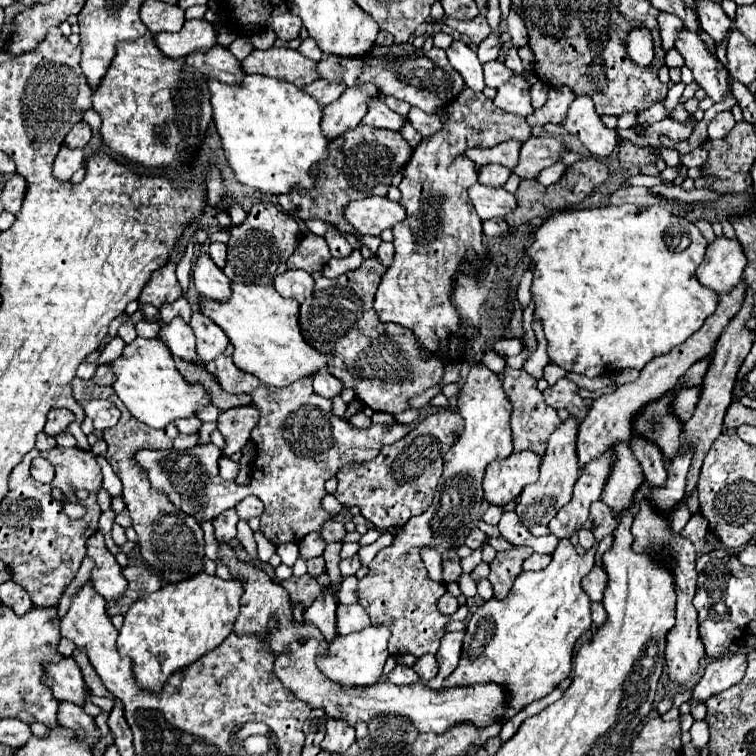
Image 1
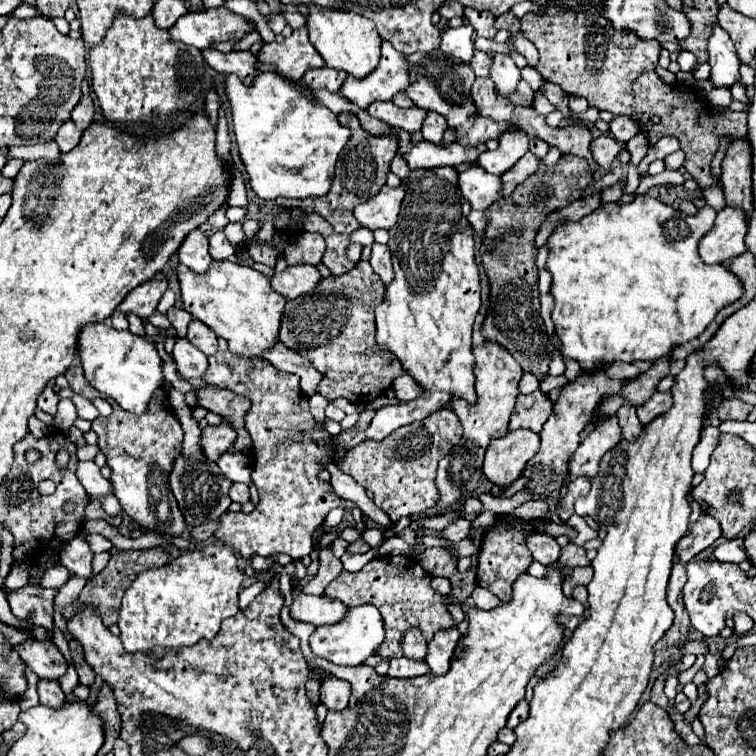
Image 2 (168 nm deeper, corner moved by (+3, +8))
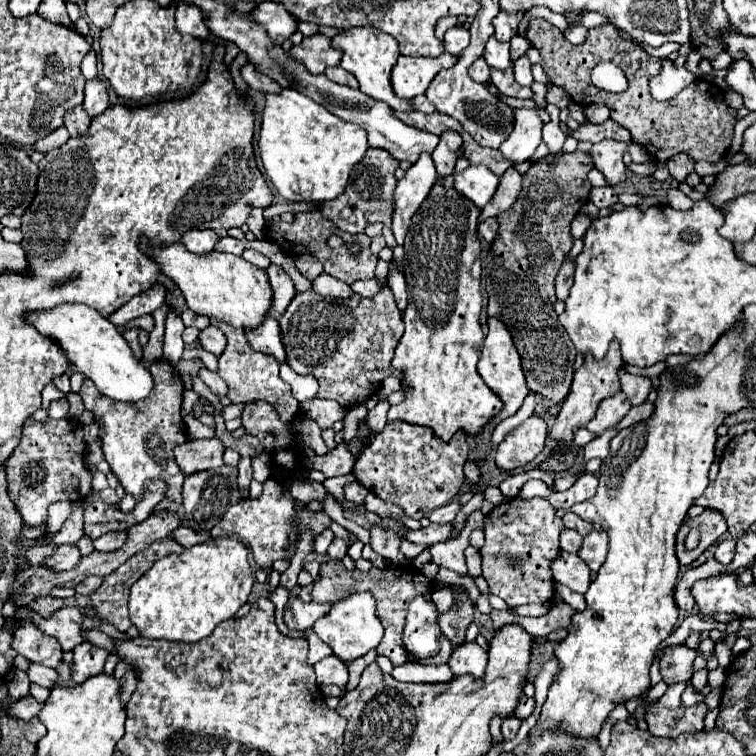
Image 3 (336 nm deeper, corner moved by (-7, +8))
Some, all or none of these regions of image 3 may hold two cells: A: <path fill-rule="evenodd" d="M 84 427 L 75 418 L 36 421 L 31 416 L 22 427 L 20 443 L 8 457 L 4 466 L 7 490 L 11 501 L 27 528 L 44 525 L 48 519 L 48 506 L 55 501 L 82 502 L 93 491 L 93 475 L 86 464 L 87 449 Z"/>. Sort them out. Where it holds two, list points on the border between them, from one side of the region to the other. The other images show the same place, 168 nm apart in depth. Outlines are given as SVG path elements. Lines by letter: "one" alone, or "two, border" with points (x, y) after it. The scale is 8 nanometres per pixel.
A: one

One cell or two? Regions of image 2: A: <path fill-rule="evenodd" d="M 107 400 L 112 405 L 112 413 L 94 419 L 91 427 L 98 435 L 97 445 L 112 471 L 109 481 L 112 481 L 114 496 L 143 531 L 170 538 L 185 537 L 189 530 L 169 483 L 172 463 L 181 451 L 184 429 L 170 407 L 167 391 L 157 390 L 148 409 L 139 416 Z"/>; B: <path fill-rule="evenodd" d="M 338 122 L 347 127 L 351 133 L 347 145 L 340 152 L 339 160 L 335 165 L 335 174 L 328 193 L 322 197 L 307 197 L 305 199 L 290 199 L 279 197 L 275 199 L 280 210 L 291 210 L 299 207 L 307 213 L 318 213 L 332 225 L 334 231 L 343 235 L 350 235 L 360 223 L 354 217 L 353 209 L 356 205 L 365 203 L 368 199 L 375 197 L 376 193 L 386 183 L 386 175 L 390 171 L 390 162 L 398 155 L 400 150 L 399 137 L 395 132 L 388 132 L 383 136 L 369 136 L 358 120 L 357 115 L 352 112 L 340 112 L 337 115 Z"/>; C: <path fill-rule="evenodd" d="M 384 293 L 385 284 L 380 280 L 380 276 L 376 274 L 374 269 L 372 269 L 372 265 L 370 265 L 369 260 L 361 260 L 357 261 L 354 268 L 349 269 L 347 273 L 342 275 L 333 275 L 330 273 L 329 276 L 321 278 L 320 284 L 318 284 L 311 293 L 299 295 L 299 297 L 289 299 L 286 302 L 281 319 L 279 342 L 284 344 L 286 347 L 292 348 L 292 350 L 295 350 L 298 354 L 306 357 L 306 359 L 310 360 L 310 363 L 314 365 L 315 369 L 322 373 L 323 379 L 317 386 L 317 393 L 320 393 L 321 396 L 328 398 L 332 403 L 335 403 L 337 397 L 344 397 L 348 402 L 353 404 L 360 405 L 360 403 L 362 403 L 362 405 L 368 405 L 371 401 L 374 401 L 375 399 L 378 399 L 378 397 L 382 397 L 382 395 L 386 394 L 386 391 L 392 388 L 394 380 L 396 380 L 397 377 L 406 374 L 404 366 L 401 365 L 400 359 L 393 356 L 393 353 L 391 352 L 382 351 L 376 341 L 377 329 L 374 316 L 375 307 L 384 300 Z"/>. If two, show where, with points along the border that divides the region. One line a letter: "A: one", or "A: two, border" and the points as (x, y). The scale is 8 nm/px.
A: one
B: one
C: one

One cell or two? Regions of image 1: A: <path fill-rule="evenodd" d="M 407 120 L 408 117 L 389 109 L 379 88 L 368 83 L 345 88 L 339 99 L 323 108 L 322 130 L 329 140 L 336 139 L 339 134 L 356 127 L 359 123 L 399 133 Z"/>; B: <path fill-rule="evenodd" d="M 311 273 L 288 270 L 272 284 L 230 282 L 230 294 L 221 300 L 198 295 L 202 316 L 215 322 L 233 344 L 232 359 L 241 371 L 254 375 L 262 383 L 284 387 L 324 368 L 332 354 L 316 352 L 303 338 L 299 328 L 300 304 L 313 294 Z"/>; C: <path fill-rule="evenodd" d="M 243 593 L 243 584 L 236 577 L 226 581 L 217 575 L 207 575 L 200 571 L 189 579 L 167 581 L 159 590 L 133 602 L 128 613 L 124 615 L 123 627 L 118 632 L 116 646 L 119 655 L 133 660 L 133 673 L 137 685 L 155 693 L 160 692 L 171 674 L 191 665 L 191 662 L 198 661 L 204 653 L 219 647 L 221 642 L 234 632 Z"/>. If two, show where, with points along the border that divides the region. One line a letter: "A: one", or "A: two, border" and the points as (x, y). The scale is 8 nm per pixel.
A: two, border (382, 97), (372, 99), (367, 104), (367, 110), (362, 117), (362, 122)
B: two, border (272, 284), (280, 296), (294, 299), (299, 304)
C: one

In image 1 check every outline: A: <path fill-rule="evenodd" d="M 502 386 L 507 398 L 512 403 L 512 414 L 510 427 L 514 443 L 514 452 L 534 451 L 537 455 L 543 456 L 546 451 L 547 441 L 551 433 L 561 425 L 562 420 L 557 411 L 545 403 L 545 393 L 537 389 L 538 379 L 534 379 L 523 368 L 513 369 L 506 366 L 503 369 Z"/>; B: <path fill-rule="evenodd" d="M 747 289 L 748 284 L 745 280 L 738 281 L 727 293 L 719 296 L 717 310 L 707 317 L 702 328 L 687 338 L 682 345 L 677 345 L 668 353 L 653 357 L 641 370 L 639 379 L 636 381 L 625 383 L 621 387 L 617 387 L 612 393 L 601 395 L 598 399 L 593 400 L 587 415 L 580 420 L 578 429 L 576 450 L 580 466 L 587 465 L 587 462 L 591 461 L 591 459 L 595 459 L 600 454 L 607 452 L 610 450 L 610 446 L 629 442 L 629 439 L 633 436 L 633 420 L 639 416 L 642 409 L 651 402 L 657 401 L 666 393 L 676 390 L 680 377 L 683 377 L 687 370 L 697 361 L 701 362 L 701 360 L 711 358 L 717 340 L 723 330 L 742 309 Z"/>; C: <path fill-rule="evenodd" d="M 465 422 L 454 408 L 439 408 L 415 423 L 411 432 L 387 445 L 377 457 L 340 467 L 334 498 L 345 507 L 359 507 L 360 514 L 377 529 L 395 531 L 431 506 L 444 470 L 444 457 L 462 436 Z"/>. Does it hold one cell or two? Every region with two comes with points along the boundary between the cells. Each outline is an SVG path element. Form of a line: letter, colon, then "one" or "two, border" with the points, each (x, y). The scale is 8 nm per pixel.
A: one
B: one
C: one

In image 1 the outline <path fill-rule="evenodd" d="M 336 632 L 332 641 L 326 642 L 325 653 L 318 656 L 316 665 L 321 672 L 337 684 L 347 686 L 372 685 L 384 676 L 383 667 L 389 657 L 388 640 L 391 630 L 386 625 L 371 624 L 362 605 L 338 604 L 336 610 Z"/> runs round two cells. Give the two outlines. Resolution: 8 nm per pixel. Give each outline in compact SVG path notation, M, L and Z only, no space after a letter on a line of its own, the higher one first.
M338 604L336 610L336 632L339 635L349 635L357 633L365 629L368 625L372 625L367 612L362 605Z
M368 625L365 629L349 635L337 634L332 641L326 642L325 653L318 656L316 665L321 672L337 684L347 686L372 685L384 676L383 667L389 657L388 640L391 630L386 625Z

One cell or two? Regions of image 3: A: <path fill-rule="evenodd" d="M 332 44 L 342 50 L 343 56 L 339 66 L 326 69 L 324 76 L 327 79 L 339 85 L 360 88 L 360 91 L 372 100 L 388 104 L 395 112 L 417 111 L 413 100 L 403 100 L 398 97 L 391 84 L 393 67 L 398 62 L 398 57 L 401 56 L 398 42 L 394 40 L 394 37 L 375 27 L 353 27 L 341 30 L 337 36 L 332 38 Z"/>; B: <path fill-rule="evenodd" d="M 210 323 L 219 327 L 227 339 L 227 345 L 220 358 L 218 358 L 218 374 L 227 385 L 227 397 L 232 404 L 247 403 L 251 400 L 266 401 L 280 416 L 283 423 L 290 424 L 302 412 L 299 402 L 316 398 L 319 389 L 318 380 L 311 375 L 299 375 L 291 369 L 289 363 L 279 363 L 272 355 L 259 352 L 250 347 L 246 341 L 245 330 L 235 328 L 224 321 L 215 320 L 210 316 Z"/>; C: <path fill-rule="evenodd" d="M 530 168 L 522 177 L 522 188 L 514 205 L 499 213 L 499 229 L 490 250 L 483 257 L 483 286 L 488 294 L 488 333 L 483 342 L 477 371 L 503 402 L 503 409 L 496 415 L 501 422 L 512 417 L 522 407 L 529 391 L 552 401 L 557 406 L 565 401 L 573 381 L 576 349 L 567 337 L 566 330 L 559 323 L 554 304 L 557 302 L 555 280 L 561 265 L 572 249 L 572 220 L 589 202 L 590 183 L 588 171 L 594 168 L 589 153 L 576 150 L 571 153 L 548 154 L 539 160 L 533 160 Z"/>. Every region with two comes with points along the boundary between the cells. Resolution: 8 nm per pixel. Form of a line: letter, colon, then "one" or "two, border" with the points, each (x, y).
A: two, border (339, 66), (343, 67), (355, 78), (359, 87)
B: two, border (279, 363), (279, 376), (290, 386), (292, 395), (298, 402)
C: two, border (489, 316), (496, 315), (509, 332), (514, 348), (520, 358), (521, 369), (529, 390)

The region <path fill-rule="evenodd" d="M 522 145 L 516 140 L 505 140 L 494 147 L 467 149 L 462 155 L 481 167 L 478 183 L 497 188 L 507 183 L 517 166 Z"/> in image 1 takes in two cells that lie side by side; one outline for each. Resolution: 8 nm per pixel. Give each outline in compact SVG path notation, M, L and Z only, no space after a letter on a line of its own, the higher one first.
M505 140L494 147L465 150L462 155L476 163L479 167L485 165L498 164L505 165L509 169L515 169L518 164L520 149L523 143L516 140Z
M490 164L481 167L478 171L478 183L491 187L501 187L507 183L512 170L505 165Z

